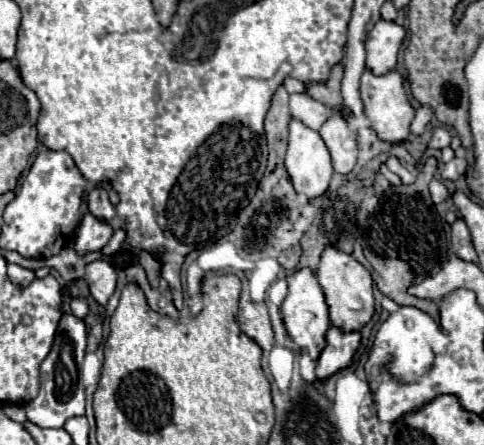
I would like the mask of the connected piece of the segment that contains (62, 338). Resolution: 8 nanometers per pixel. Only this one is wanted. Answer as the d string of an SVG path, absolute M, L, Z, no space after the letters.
M63 314L53 348L39 368L41 374L39 396L25 404L27 420L31 424L37 424L39 428L63 428L67 418L85 414L85 386L81 380L85 344L87 344L87 334L83 320L75 318L73 314Z

